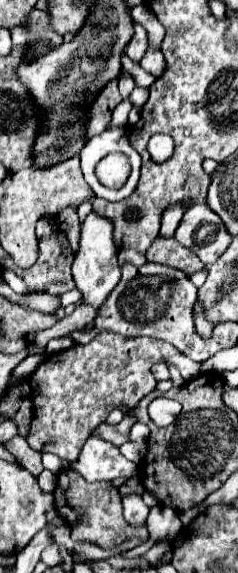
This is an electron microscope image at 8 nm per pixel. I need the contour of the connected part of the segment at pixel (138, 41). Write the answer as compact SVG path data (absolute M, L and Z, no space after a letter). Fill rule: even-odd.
M134 24L134 36L130 40L130 44L126 46L126 54L134 60L134 62L140 62L140 58L144 56L148 48L148 36L146 36L146 30L140 26L140 24Z

